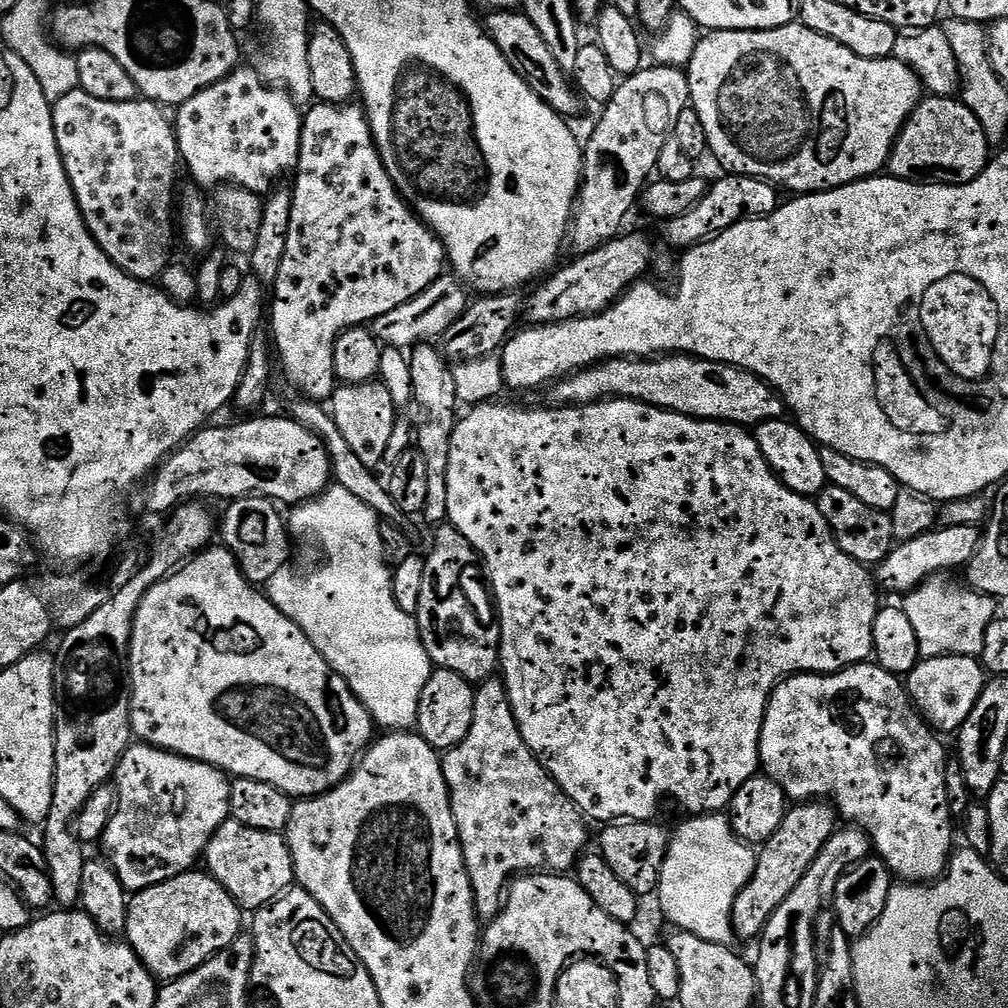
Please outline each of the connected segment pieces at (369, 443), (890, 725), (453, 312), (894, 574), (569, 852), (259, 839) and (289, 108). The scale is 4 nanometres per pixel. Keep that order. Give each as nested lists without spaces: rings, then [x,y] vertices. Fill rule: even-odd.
[[[381,382],[350,384],[337,387],[330,401],[330,411],[338,430],[346,437],[346,443],[367,468],[379,469],[384,464],[386,446],[393,433],[398,409],[390,398],[390,391]],[[379,466],[379,467],[378,467]]]
[[[875,662],[855,664],[843,668],[840,672],[831,674],[797,674],[789,676],[776,685],[768,698],[768,708],[764,711],[764,725],[760,731],[760,762],[763,775],[769,776],[787,794],[792,802],[830,802],[845,821],[851,822],[857,828],[863,828],[872,840],[875,855],[883,860],[893,877],[904,882],[927,885],[944,875],[952,848],[952,816],[954,810],[946,798],[946,766],[950,759],[949,753],[944,753],[944,744],[935,731],[930,730],[923,716],[916,711],[912,697],[908,695],[905,681],[893,672],[887,672]]]
[[[442,274],[422,294],[418,294],[410,302],[390,310],[390,314],[382,314],[373,320],[370,331],[375,340],[379,340],[384,348],[411,350],[421,342],[432,342],[443,337],[444,332],[458,317],[468,309],[470,296],[467,296],[465,285],[455,275]]]
[[[949,524],[937,527],[931,532],[923,532],[918,538],[897,543],[892,551],[888,553],[887,558],[875,569],[874,579],[883,591],[885,588],[888,592],[900,592],[899,594],[913,592],[922,581],[930,576],[951,573],[953,571],[951,568],[963,569],[972,561],[974,554],[980,551],[981,539],[981,529],[975,524]]]
[[[503,679],[484,680],[476,688],[470,734],[466,734],[458,746],[443,753],[442,763],[477,917],[493,918],[498,915],[513,878],[521,874],[568,874],[579,865],[580,857],[587,849],[584,847],[588,844],[589,821],[580,807],[560,789],[558,782],[554,782],[530,746],[526,746]]]
[[[231,818],[208,843],[207,871],[236,899],[244,910],[267,908],[293,887],[296,871],[287,839],[278,832],[263,832],[242,826]]]
[[[237,66],[218,82],[198,90],[194,98],[179,105],[174,112],[176,141],[183,167],[188,168],[192,180],[204,188],[215,190],[221,186],[239,186],[268,194],[277,187],[284,175],[300,163],[302,112],[283,87],[267,84],[252,66]]]

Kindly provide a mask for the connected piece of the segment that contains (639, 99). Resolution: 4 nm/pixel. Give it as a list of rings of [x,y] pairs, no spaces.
[[[656,64],[655,66],[645,66],[640,71],[635,72],[632,76],[625,76],[615,85],[612,96],[603,105],[604,113],[600,116],[600,121],[596,124],[596,129],[592,132],[588,144],[582,148],[582,163],[580,166],[580,195],[576,197],[576,207],[572,214],[572,223],[570,225],[570,248],[572,244],[573,253],[583,254],[585,252],[593,252],[598,250],[600,246],[611,240],[615,240],[621,235],[624,219],[632,212],[632,207],[638,204],[642,193],[645,191],[646,185],[649,183],[650,177],[656,172],[658,166],[658,154],[662,154],[662,146],[666,146],[666,142],[672,135],[674,130],[674,122],[678,122],[678,114],[682,114],[682,110],[690,107],[690,86],[688,85],[688,74],[683,68],[671,68],[665,64]]]

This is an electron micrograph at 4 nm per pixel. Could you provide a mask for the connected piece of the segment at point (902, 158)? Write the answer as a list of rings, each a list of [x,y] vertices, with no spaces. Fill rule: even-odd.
[[[929,95],[921,99],[920,105],[912,111],[910,118],[900,131],[900,137],[892,148],[886,168],[891,175],[898,180],[914,180],[917,182],[931,182],[933,184],[968,184],[988,164],[990,159],[990,147],[975,117],[965,104],[959,99],[946,96]]]

